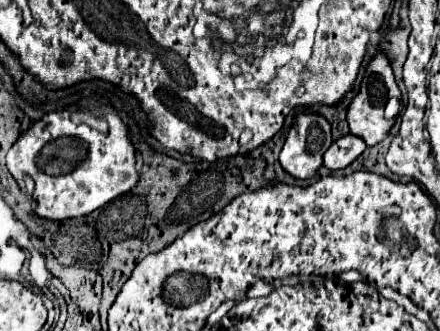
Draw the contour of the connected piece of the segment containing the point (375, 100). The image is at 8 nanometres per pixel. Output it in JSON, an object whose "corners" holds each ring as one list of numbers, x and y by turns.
{"corners":[[378,53,370,65,366,67,364,71,364,79,362,79,362,85,360,85,360,91,354,95,352,99,352,105,348,109,348,125,350,125,350,133,360,137,368,147,374,147,378,145,386,135,388,131,392,129,394,121,388,121,384,119,384,105,388,99,400,99,400,89,394,81,394,75,392,75,392,67,390,67,390,61,384,53]]}

